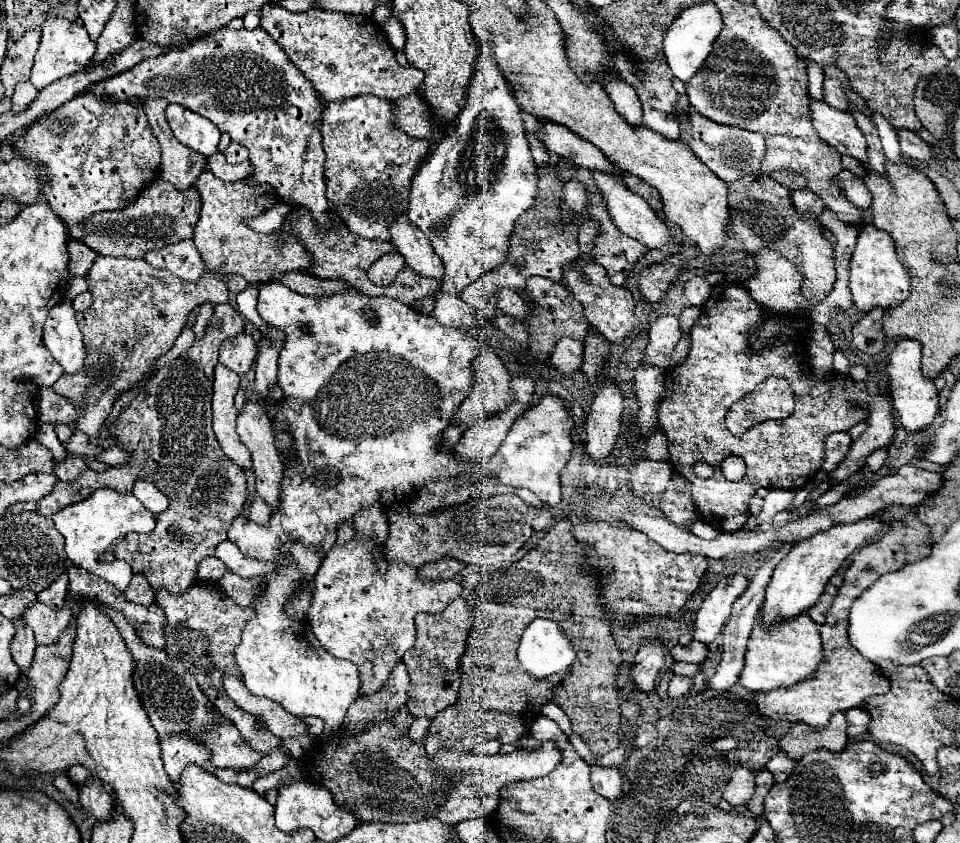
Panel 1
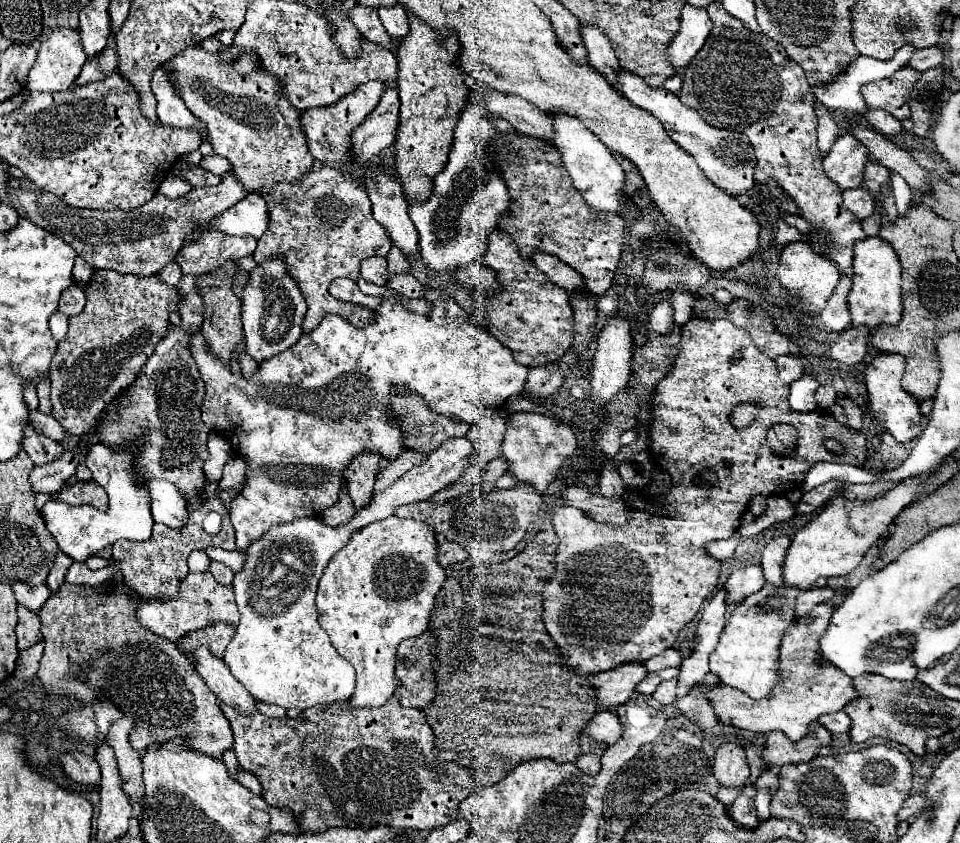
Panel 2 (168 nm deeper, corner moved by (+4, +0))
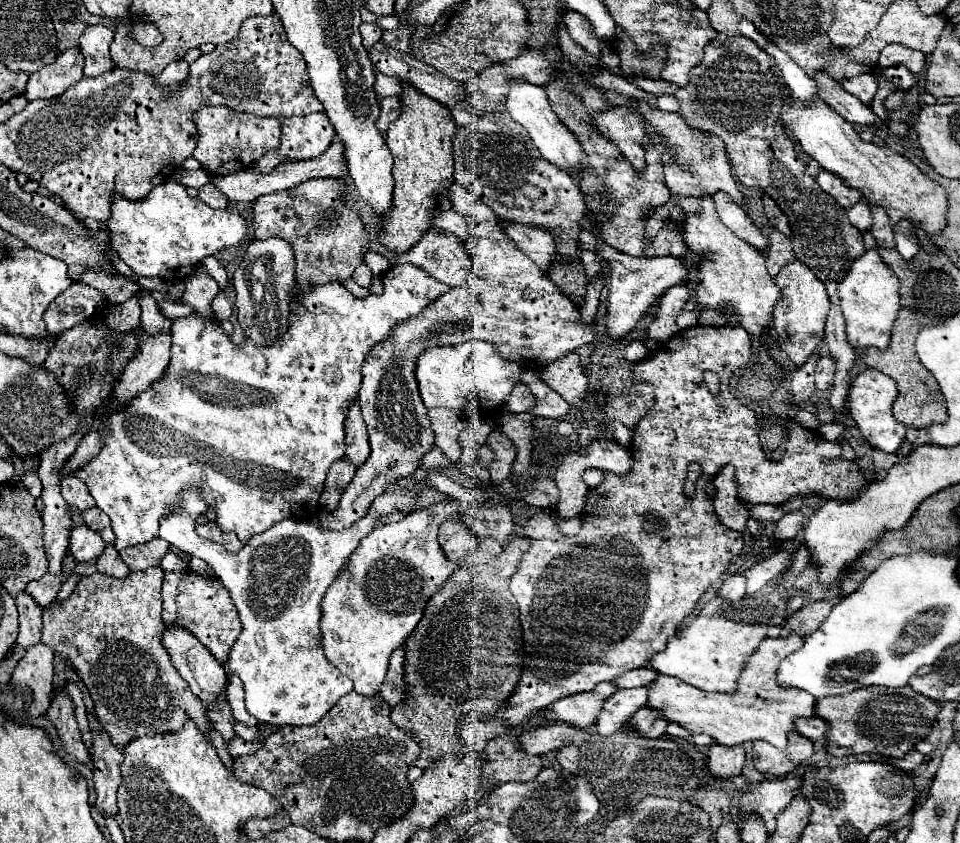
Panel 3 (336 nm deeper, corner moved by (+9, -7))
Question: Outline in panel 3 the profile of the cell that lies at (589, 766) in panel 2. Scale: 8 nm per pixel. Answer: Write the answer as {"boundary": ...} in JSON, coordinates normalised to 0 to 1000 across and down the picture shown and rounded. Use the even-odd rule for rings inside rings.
{"boundary":[[[584,884],[580,888],[580,896],[578,900],[582,903],[582,907],[591,915],[599,915],[601,912],[601,905],[603,905],[603,888],[601,884]]]}

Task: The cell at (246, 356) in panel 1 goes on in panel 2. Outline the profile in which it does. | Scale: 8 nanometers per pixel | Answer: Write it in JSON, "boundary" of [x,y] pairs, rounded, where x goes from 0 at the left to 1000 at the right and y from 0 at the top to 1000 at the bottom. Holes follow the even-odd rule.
{"boundary":[[[235,311],[233,316],[208,327],[204,332],[206,337],[206,344],[208,344],[208,351],[213,353],[213,363],[215,363],[215,375],[213,375],[213,384],[210,384],[210,396],[215,401],[215,410],[219,415],[219,420],[231,429],[233,434],[242,434],[242,427],[248,425],[248,410],[254,401],[252,396],[252,375],[250,375],[250,368],[252,368],[252,361],[250,356],[246,353],[246,349],[242,346],[242,327],[246,323],[246,316],[244,311]]]}

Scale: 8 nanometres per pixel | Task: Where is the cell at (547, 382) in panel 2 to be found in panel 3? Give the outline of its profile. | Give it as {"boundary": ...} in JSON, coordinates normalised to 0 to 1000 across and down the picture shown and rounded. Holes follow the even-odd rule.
{"boundary":[[[539,454],[532,469],[526,473],[528,490],[551,490],[557,483],[557,471],[554,466],[547,466],[549,459],[545,454]]]}

